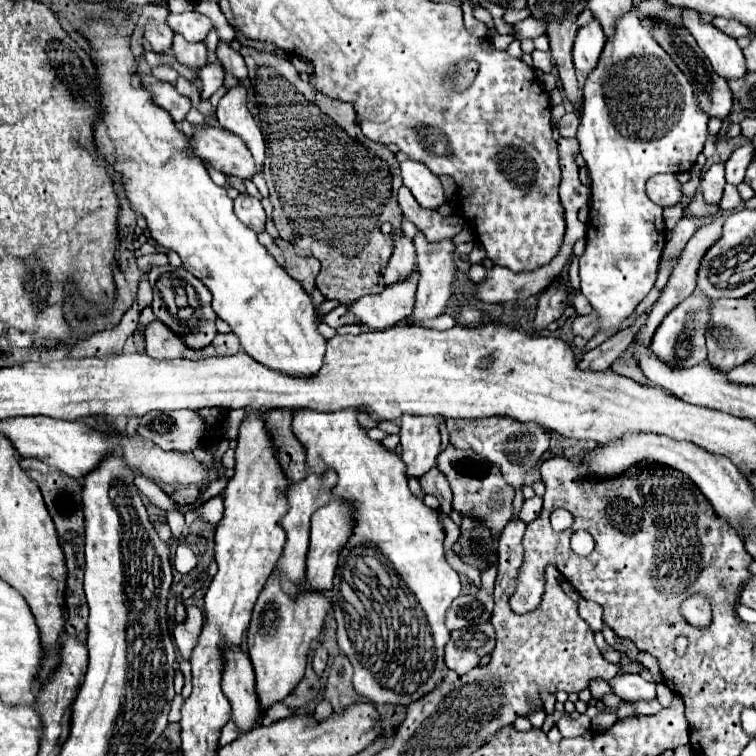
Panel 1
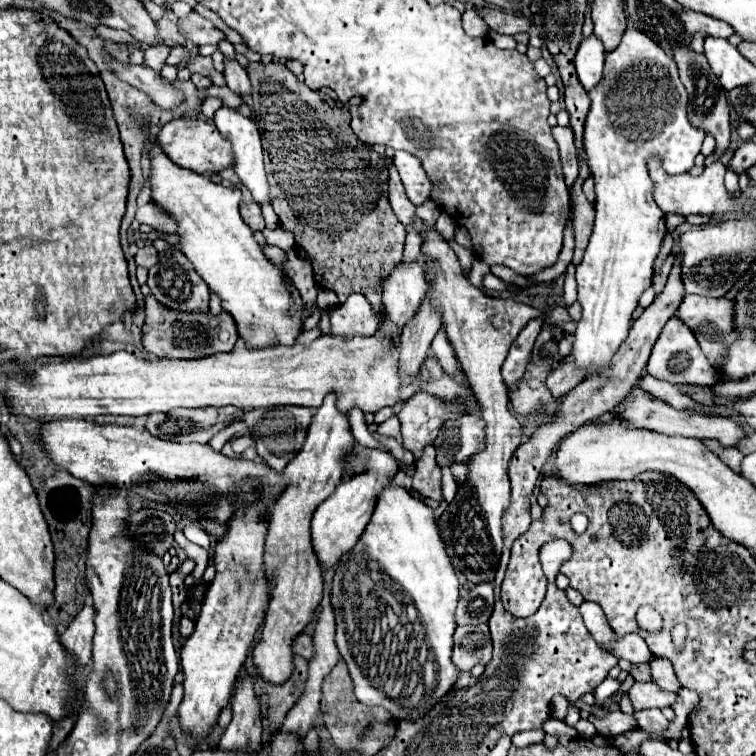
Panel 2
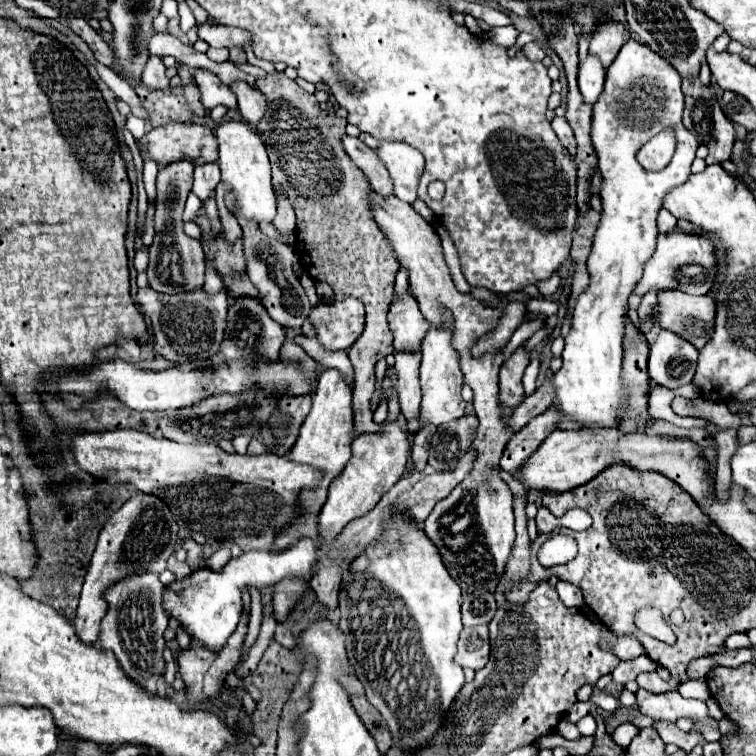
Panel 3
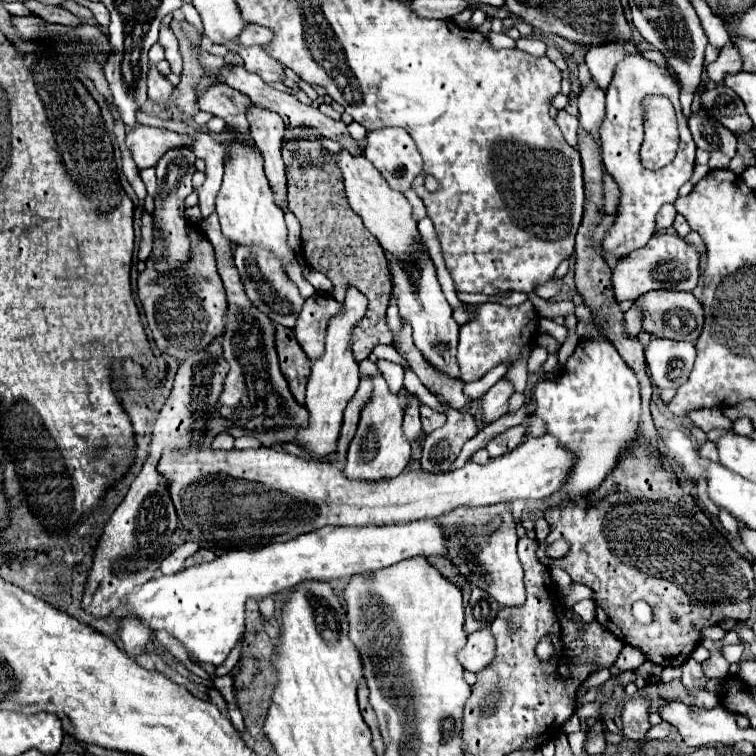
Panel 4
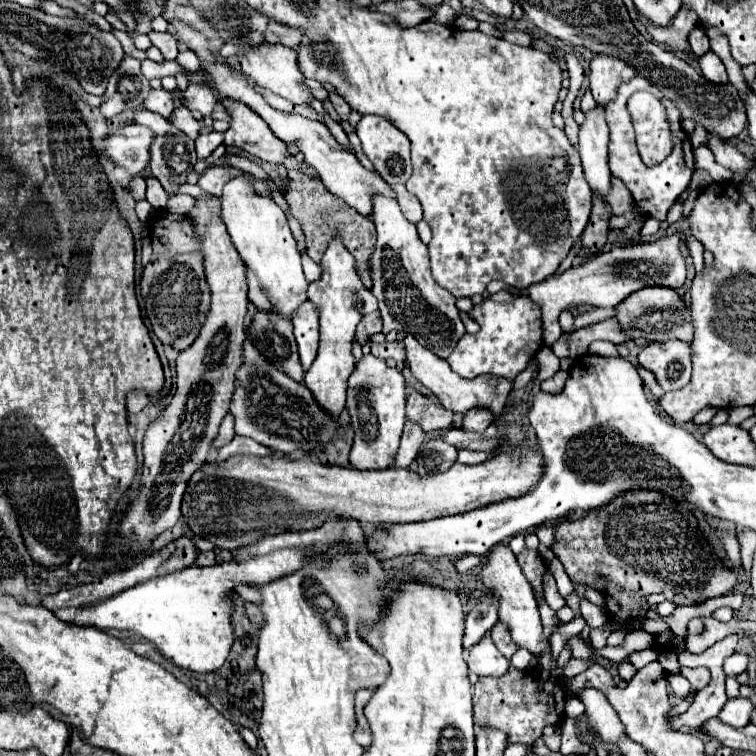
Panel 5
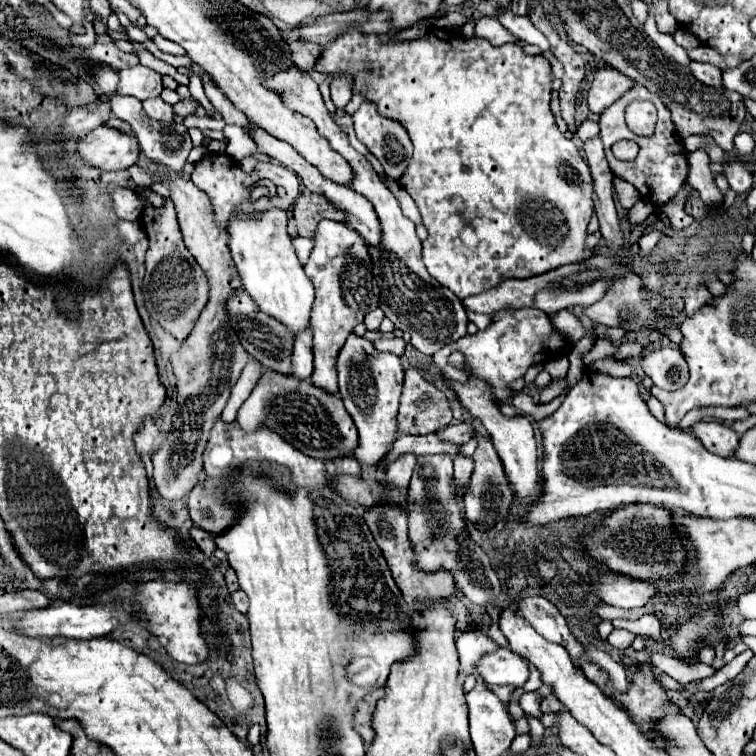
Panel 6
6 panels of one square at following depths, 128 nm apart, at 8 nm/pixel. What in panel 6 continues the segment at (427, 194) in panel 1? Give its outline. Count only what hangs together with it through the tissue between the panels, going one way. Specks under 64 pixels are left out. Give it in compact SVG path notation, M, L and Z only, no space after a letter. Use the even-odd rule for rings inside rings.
M364 100L362 106L352 114L354 118L354 132L356 132L356 138L380 160L380 164L384 166L386 174L392 176L394 180L398 180L404 172L404 168L408 166L410 158L412 158L412 142L410 142L410 136L406 132L406 128L392 120L392 118L386 118L378 112L376 104L374 102L368 102Z

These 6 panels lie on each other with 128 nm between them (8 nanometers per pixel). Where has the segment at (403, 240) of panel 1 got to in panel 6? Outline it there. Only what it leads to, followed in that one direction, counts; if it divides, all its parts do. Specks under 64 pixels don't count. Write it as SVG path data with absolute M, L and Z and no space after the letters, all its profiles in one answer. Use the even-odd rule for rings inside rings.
M432 360L426 362L426 370L432 374L432 376L442 376L442 378L448 383L448 386L455 392L461 405L470 410L470 414L474 418L478 418L488 434L492 436L494 440L494 448L504 464L504 470L514 486L514 492L516 492L516 498L524 504L524 506L530 506L534 504L534 500L538 498L538 484L540 484L540 474L538 474L538 454L536 454L536 442L534 442L534 432L532 432L532 424L528 422L528 418L524 416L516 416L516 418L506 418L492 394L492 388L486 384L483 380L471 376L468 382L460 384L459 382L452 382L448 380L444 374L432 364Z

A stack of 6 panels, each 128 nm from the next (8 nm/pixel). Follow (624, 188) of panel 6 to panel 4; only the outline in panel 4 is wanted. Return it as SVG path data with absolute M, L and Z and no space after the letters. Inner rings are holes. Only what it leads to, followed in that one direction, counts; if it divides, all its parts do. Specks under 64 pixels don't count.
M604 174L604 212L616 214L620 204L620 188L610 174Z

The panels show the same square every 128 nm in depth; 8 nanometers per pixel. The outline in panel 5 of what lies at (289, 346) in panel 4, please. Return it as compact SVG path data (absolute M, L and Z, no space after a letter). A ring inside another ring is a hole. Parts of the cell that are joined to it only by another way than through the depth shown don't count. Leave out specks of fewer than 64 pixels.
M256 308L256 314L252 316L246 328L246 336L274 368L302 382L304 370L300 368L298 348L290 320L286 320L276 312Z

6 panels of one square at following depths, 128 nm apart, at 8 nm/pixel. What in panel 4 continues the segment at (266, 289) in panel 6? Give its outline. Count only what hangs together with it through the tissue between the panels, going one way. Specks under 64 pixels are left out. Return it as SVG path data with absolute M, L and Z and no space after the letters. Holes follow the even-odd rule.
M234 142L230 144L228 154L230 160L224 164L224 180L216 196L216 212L220 218L222 234L234 246L256 246L272 252L280 260L284 274L288 274L288 268L296 260L296 254L288 246L288 228L284 224L284 212L274 202L274 194L262 168L260 150L244 142Z

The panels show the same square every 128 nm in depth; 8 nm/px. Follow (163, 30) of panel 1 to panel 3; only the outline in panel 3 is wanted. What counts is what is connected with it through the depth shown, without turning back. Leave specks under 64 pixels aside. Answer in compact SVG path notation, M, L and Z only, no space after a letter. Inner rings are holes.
M150 56L148 58L148 64L146 64L144 72L142 72L142 84L146 88L150 88L150 90L164 90L164 88L168 88L170 80L164 74L164 64L162 64L160 56Z

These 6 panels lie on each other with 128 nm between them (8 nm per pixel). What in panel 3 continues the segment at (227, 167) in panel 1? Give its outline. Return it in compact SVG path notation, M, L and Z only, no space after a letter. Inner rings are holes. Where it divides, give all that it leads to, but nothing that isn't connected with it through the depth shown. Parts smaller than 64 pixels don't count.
M172 122L166 126L158 126L152 128L150 132L146 132L138 142L140 150L146 150L146 154L158 162L158 164L170 164L172 160L192 160L194 164L206 164L206 162L216 162L218 160L218 144L216 138L212 134L212 130L204 124L180 124L180 122Z

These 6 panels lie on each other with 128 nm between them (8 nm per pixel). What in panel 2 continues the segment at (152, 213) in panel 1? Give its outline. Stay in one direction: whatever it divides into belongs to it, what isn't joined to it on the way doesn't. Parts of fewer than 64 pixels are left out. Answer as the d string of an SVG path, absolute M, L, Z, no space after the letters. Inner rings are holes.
M156 144L150 148L150 186L152 200L178 220L178 234L182 236L180 250L188 256L210 290L220 296L222 308L236 320L238 334L246 346L292 346L302 332L302 316L296 316L296 320L288 316L288 292L284 292L282 276L264 260L260 244L240 218L238 206L242 202L242 190L214 184L208 176L172 164Z

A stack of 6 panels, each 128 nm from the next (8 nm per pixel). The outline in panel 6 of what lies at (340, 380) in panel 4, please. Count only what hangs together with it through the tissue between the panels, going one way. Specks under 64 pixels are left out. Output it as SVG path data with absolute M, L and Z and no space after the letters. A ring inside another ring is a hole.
M320 220L314 238L312 252L308 262L304 264L306 276L312 280L316 288L316 300L312 308L312 340L314 340L314 374L312 384L338 392L336 380L336 356L348 338L348 332L354 330L356 324L364 320L364 316L378 306L378 298L372 290L372 256L368 252L366 240L348 228L344 222Z

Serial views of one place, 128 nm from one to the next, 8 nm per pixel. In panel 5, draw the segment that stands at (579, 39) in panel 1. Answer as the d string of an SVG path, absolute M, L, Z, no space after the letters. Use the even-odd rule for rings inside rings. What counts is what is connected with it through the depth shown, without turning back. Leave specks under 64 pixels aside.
M596 106L586 114L586 120L580 128L578 152L582 156L582 166L586 180L596 196L602 200L610 192L610 168L608 168L608 126L604 120L604 108Z

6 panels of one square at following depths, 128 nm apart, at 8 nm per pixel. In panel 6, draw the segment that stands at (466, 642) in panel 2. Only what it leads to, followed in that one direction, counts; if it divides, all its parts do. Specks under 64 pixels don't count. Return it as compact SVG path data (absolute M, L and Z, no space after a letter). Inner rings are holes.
M500 648L500 652L492 652L492 656L484 656L484 660L480 660L476 668L488 684L496 684L496 686L506 684L506 686L522 688L530 676L526 660L520 654L512 652L510 648Z

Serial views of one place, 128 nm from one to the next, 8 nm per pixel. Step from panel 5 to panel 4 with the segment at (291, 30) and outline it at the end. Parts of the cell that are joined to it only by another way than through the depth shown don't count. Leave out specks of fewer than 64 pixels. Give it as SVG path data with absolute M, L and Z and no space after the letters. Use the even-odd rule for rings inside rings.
M248 24L248 28L244 30L244 36L240 36L240 44L244 46L266 46L272 42L272 32L268 32L268 28L258 26L258 24Z

